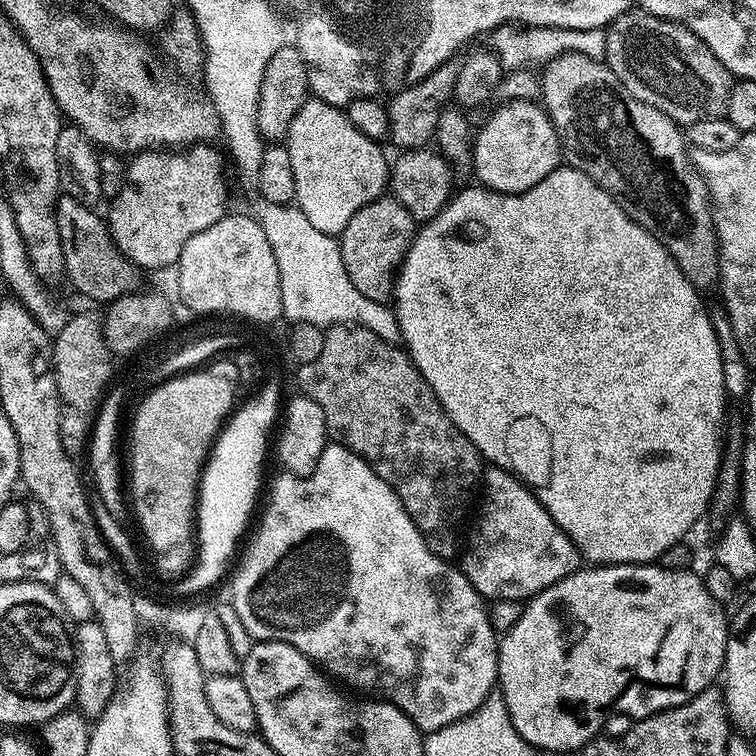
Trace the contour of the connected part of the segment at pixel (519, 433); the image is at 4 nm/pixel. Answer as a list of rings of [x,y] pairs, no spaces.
[[[571,166],[555,168],[546,178],[542,178],[542,182],[538,182],[538,186],[525,192],[493,192],[492,189],[483,186],[475,187],[464,188],[461,192],[459,189],[433,220],[419,225],[416,236],[412,239],[412,244],[408,247],[408,252],[400,264],[400,271],[396,273],[394,285],[394,301],[396,300],[394,311],[400,327],[403,347],[408,357],[415,362],[422,378],[426,378],[426,382],[434,390],[438,402],[444,407],[445,414],[458,426],[458,430],[462,430],[462,434],[466,434],[466,438],[474,442],[481,457],[489,465],[510,469],[512,475],[517,480],[521,480],[536,495],[538,502],[542,502],[550,518],[554,518],[554,522],[558,522],[561,530],[571,538],[585,561],[596,566],[601,564],[651,564],[659,561],[660,555],[670,550],[675,544],[681,543],[686,537],[684,535],[699,522],[700,515],[709,511],[712,491],[716,485],[716,475],[722,459],[720,423],[724,420],[724,400],[726,401],[724,379],[722,378],[722,354],[718,346],[718,338],[714,334],[714,326],[708,317],[709,309],[704,308],[704,300],[700,297],[703,296],[701,289],[695,288],[690,278],[682,274],[678,262],[669,254],[666,246],[658,242],[658,238],[654,238],[645,228],[638,226],[638,222],[631,220],[622,210],[622,206],[614,202],[610,194],[603,192],[589,176],[582,174],[577,168]]]

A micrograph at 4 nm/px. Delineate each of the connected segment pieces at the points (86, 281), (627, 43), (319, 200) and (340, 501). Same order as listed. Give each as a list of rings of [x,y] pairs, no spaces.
[[[61,195],[56,202],[58,238],[62,238],[64,276],[88,300],[111,302],[119,296],[137,291],[138,269],[120,253],[108,232],[105,217],[74,196]]]
[[[629,10],[606,29],[603,63],[642,102],[662,110],[671,120],[687,126],[699,120],[724,116],[734,77],[689,28],[643,10]]]
[[[310,98],[294,114],[294,122],[290,122],[290,130],[286,137],[286,147],[290,154],[290,167],[294,169],[295,205],[310,218],[312,225],[322,234],[339,237],[340,232],[366,206],[366,202],[374,202],[374,198],[385,195],[390,175],[389,157],[384,157],[381,145],[375,140],[366,138],[359,130],[354,130],[354,122],[350,122],[347,111],[336,108],[321,100]]]
[[[330,442],[322,450],[322,458],[318,458],[318,466],[314,466],[314,474],[306,477],[280,474],[280,477],[273,482],[272,493],[268,496],[268,505],[264,508],[264,517],[261,518],[260,525],[257,526],[256,533],[253,534],[252,541],[249,542],[248,549],[245,550],[244,557],[241,558],[240,565],[237,566],[236,573],[232,576],[232,597],[230,597],[230,603],[238,614],[238,618],[242,618],[242,626],[246,626],[246,630],[252,636],[253,641],[281,640],[290,646],[294,646],[303,656],[308,657],[313,664],[323,669],[329,677],[335,678],[337,681],[345,680],[350,687],[357,688],[360,691],[357,693],[371,694],[373,697],[388,701],[395,708],[401,708],[412,719],[414,726],[418,726],[421,733],[427,734],[442,730],[442,726],[450,726],[450,722],[466,718],[471,712],[478,710],[478,706],[482,706],[482,702],[486,702],[486,698],[493,695],[494,689],[498,684],[496,678],[498,674],[498,662],[496,661],[498,655],[498,633],[492,629],[484,597],[477,594],[471,582],[464,577],[463,571],[457,565],[455,568],[454,565],[455,563],[438,558],[430,551],[424,541],[424,535],[418,530],[418,526],[414,526],[410,514],[406,514],[406,510],[402,506],[398,494],[394,494],[394,490],[390,490],[390,486],[386,486],[386,482],[382,482],[382,478],[378,478],[378,474],[374,474],[372,467],[361,456],[354,454],[346,446]]]

